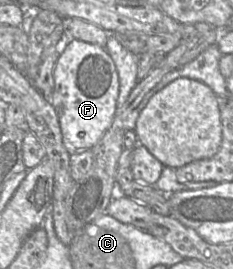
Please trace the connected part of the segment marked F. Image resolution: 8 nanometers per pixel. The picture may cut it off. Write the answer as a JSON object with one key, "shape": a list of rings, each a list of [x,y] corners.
{"shape":[[[70,38],[58,55],[54,68],[54,91],[50,102],[55,108],[70,154],[92,149],[111,127],[117,108],[119,77],[116,66],[104,47]]]}

